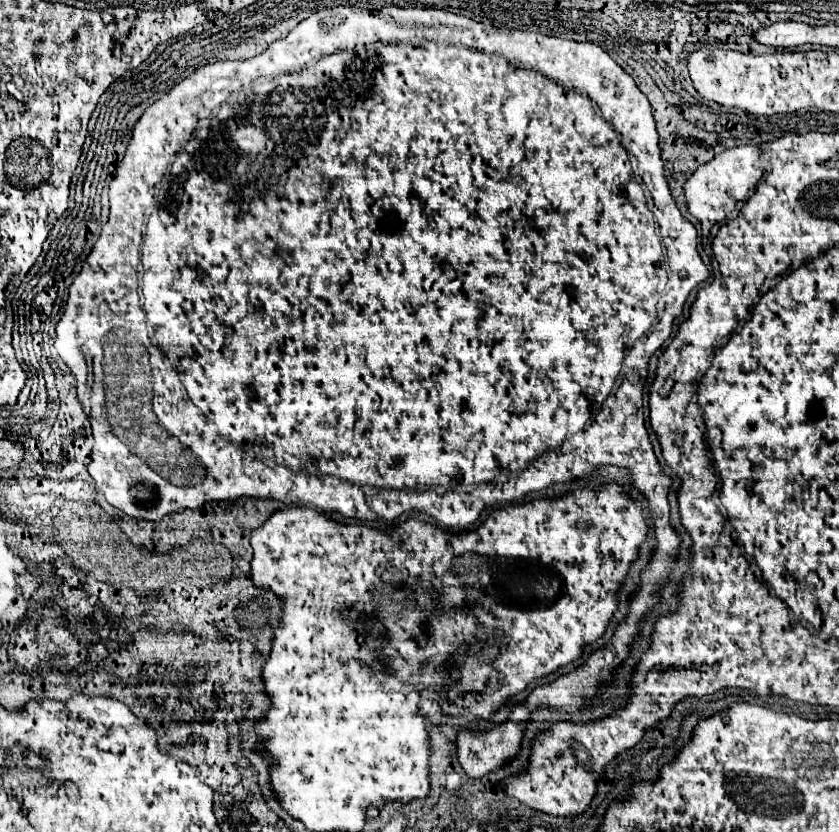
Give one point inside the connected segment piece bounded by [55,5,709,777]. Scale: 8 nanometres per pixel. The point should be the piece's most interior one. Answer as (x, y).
(403, 250)

